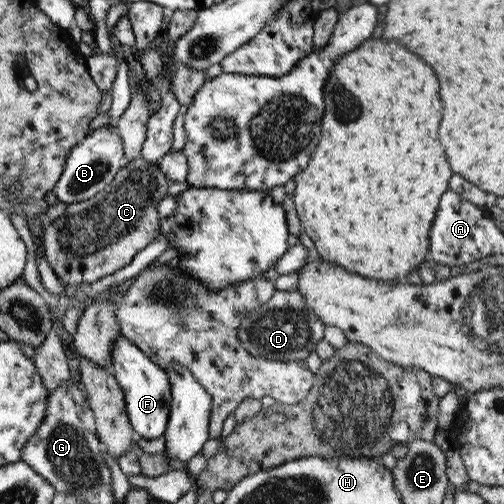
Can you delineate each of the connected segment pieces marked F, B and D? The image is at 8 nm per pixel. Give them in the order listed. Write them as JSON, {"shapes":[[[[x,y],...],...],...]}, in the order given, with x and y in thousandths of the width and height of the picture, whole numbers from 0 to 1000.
{"shapes":[[[[236,667],[220,687],[220,742],[244,776],[248,815],[268,861],[288,873],[308,873],[323,865],[335,825],[337,762],[327,736],[276,694],[256,673]]],[[[202,252],[173,266],[145,296],[127,319],[121,345],[103,377],[117,401],[131,407],[177,397],[210,365],[220,361],[228,341],[246,329],[250,319],[242,302],[242,280],[228,252]]],[[[546,577],[542,587],[502,615],[470,647],[468,665],[478,687],[498,706],[534,716],[603,714],[623,698],[625,683],[641,671],[643,643],[605,605],[593,577]]]]}

